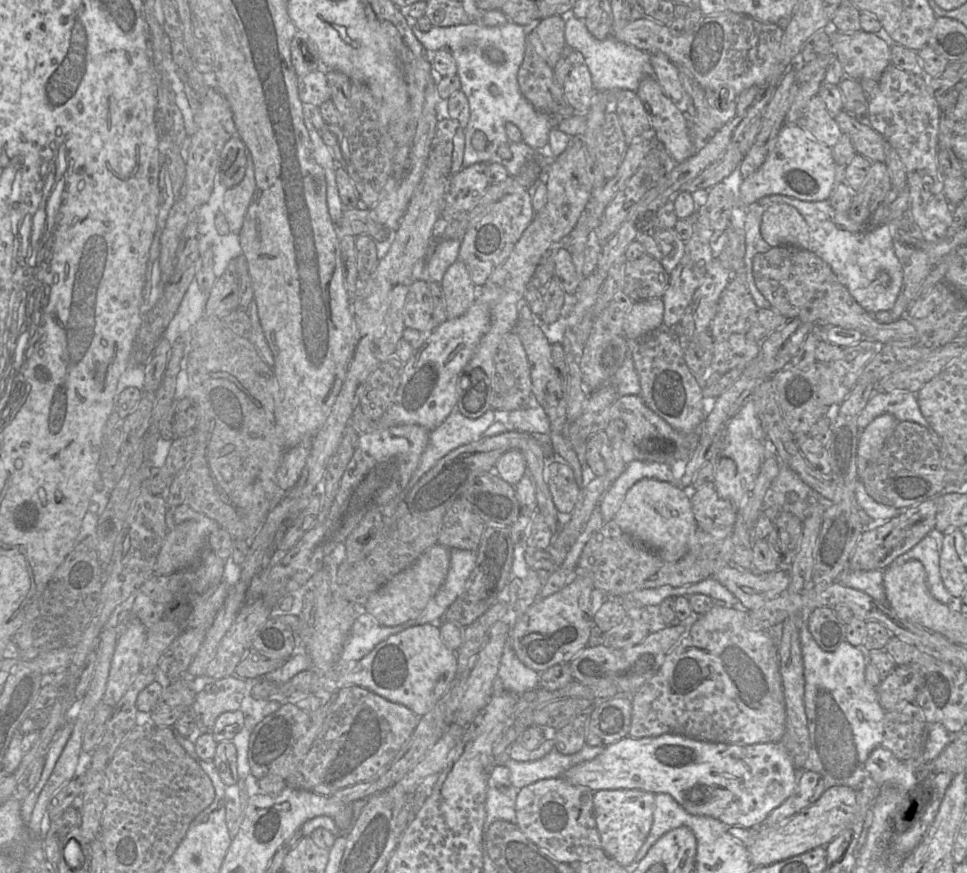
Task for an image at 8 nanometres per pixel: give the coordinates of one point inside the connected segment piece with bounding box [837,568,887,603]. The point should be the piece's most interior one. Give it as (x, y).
(871, 582)

